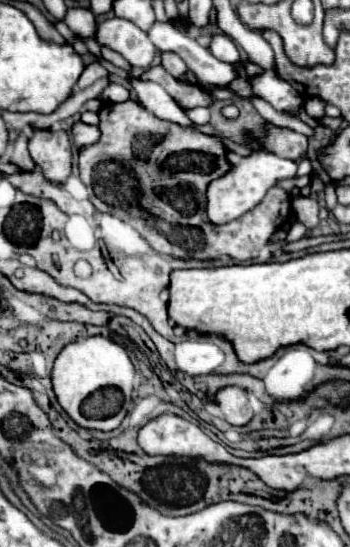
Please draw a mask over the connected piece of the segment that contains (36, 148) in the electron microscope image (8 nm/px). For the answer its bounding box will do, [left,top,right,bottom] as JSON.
[29,129,71,183]

